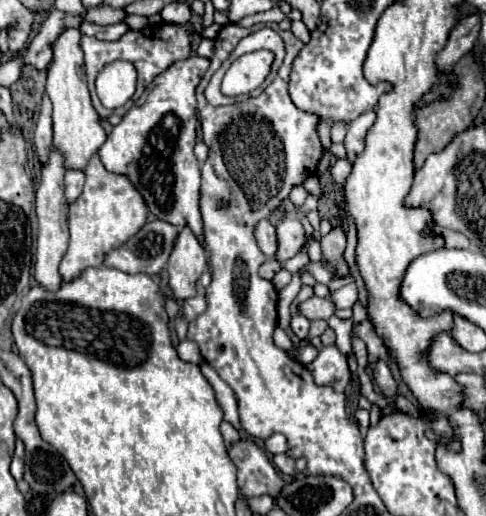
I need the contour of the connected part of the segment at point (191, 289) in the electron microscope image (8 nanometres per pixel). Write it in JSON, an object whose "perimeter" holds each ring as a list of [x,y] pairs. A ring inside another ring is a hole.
{"perimeter":[[[188,225],[182,227],[176,235],[174,249],[168,259],[172,297],[178,301],[194,297],[198,293],[196,281],[206,271],[206,267],[204,247]]]}

